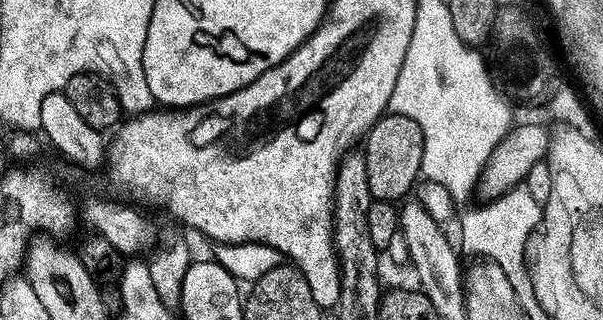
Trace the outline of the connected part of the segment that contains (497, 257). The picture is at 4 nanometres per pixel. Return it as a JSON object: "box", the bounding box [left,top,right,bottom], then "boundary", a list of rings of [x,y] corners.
{"box":[461,186,543,301],"boundary":[[[517,186],[500,197],[489,202],[478,204],[462,220],[462,246],[461,251],[471,252],[474,258],[485,258],[487,261],[499,264],[518,295],[519,301],[534,300],[534,287],[530,281],[528,267],[528,245],[542,223],[543,205],[528,194],[524,186]]]}

